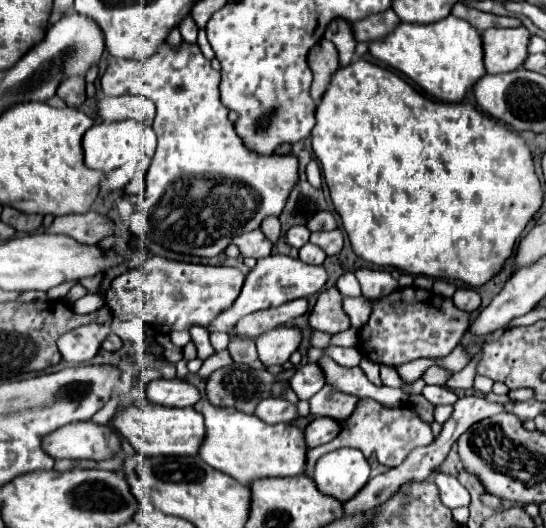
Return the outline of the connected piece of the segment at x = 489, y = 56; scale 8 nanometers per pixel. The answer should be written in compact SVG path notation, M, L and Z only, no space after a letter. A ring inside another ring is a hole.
M524 26L518 28L490 28L488 32L482 32L482 50L484 50L484 68L488 74L502 74L502 72L512 72L516 68L522 66L524 56L528 56L526 48L528 48L528 40L530 40L530 32Z

